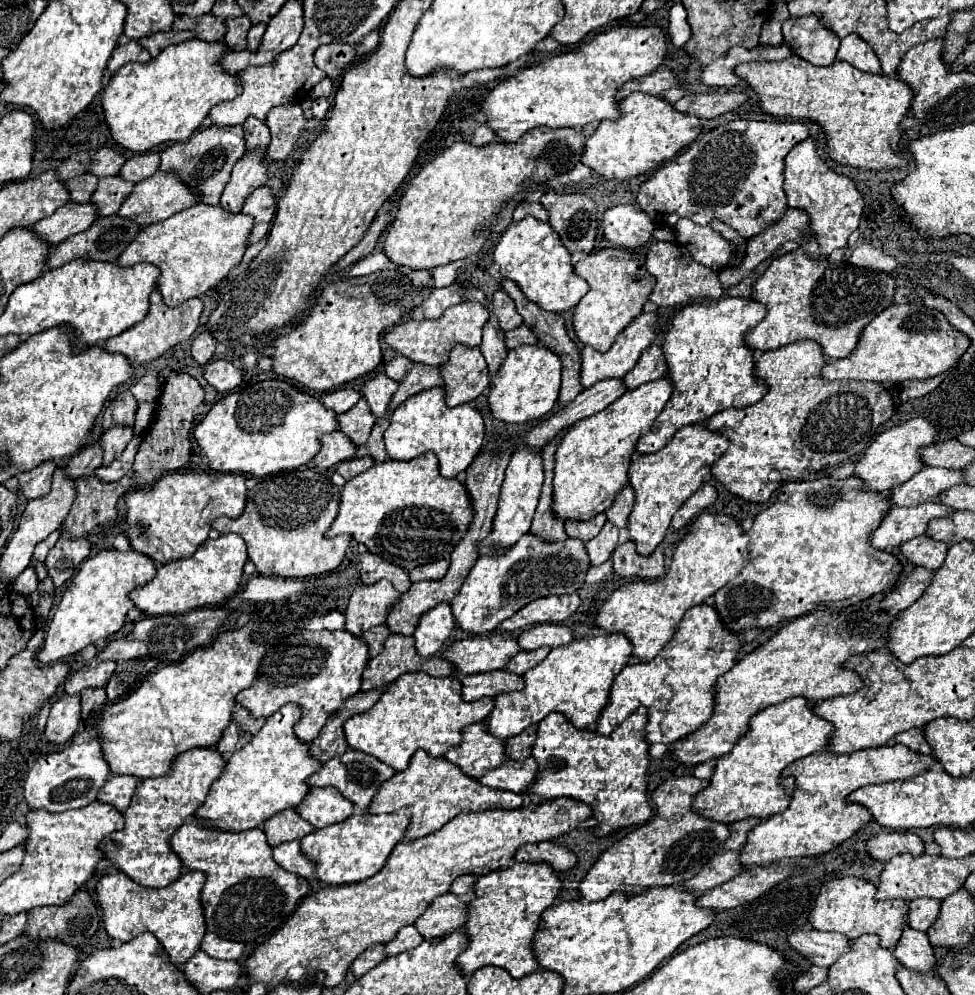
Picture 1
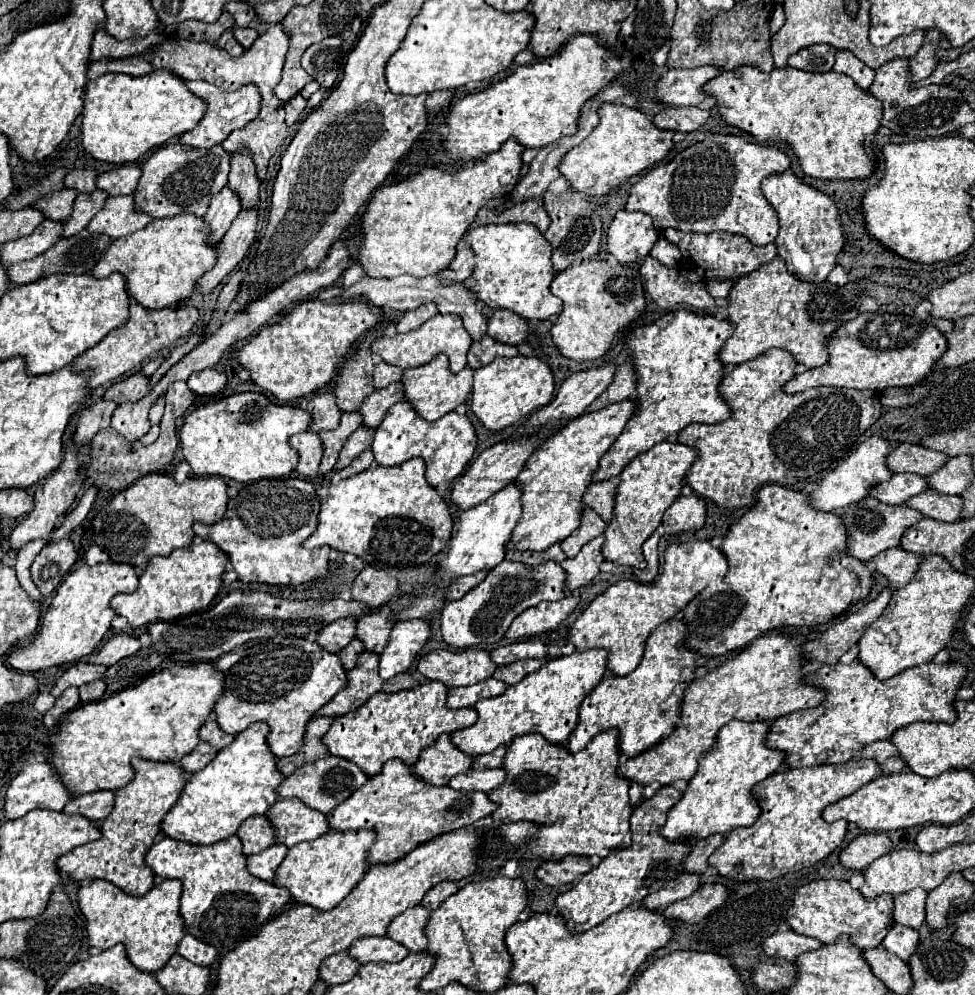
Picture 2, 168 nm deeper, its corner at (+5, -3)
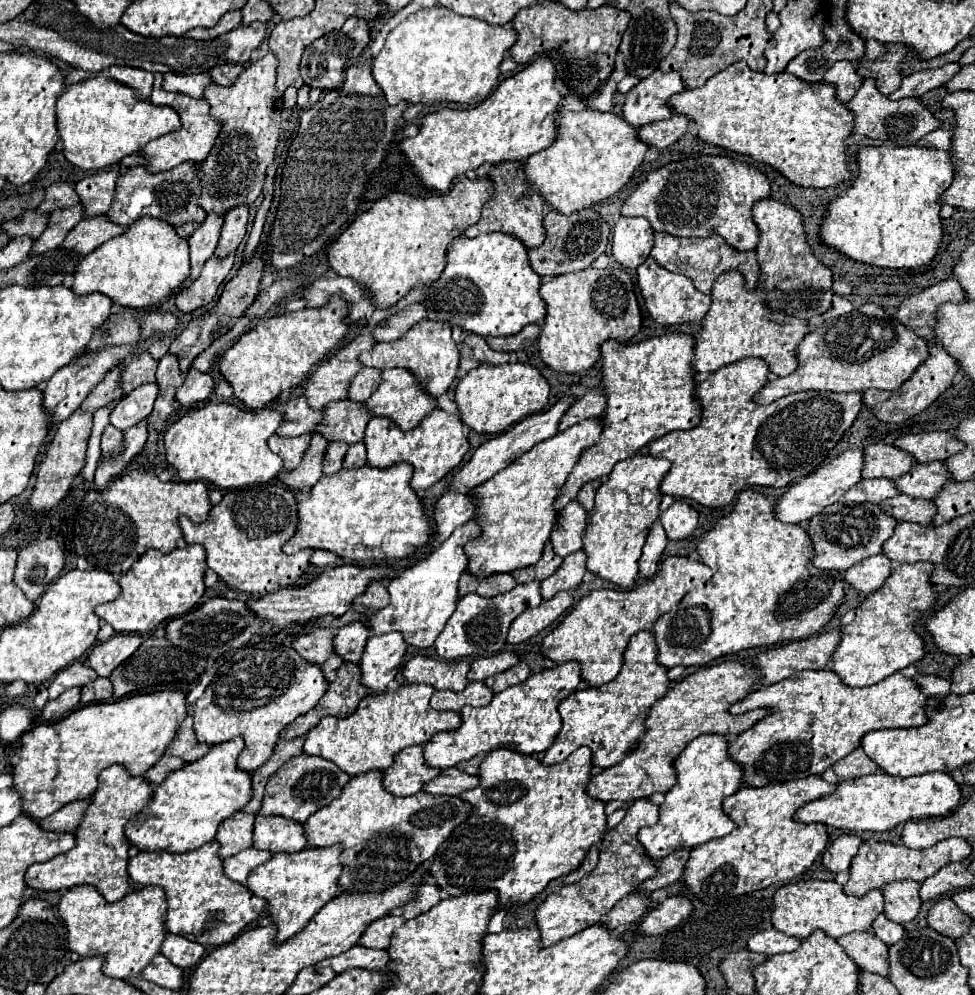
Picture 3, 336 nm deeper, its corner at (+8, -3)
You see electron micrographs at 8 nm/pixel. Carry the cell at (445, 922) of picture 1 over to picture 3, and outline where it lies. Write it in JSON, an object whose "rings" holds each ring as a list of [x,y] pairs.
{"rings":[[[386,915],[382,919],[376,919],[368,931],[364,931],[360,945],[364,947],[372,947],[372,949],[388,949],[390,947],[390,939],[394,935],[394,929],[402,927],[406,923],[404,917],[396,917],[396,915]]]}

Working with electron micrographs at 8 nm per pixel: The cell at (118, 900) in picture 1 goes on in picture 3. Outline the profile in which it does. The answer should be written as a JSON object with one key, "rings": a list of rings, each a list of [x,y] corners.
{"rings":[[[76,885],[68,889],[58,903],[58,913],[68,927],[70,949],[80,957],[104,955],[106,963],[102,971],[120,979],[140,975],[142,969],[160,953],[162,941],[168,933],[164,911],[166,895],[162,887],[144,887],[140,891],[128,893],[116,903],[108,903],[96,887]]]}

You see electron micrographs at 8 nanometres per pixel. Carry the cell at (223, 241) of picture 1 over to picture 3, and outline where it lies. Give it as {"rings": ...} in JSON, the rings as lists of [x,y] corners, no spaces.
{"rings":[[[144,217],[144,219],[138,219],[136,225],[130,225],[124,235],[106,241],[104,245],[96,247],[92,253],[82,257],[82,261],[80,261],[80,265],[76,267],[76,273],[74,273],[72,291],[78,293],[78,295],[100,291],[100,293],[108,295],[118,305],[140,309],[140,307],[150,307],[150,305],[162,303],[188,277],[190,277],[190,245],[188,245],[188,239],[180,237],[176,233],[174,225],[164,223],[162,219]]]}

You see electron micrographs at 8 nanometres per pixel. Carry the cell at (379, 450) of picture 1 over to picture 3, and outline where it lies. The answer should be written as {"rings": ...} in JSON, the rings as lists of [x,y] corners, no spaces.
{"rings":[[[330,443],[326,449],[326,467],[324,473],[326,475],[334,475],[342,469],[342,459],[348,451],[348,443]]]}

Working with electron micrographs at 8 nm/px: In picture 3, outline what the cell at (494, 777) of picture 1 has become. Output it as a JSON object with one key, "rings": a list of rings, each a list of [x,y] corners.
{"rings":[[[452,767],[452,769],[442,769],[442,773],[436,779],[432,779],[424,787],[424,791],[434,795],[460,795],[468,789],[474,789],[478,783],[480,783],[478,775],[468,775]]]}

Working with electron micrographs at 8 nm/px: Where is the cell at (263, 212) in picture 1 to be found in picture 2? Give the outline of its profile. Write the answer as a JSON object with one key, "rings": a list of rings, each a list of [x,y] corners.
{"rings":[[[247,209],[237,215],[231,229],[217,245],[217,263],[197,281],[195,285],[197,293],[209,295],[223,281],[223,277],[227,277],[243,261],[249,245],[255,239],[255,227],[257,227],[257,209]]]}

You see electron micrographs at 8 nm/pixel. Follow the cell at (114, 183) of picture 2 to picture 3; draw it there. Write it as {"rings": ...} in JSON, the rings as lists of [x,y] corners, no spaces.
{"rings":[[[104,169],[104,171],[92,173],[76,183],[76,193],[80,195],[80,201],[86,207],[84,217],[102,215],[110,209],[114,195],[116,195],[118,179],[120,179],[118,171]]]}

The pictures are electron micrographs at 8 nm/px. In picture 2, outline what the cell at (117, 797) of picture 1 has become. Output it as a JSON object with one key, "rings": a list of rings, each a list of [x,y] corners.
{"rings":[[[99,791],[99,793],[87,793],[71,799],[65,807],[63,813],[77,813],[85,815],[93,823],[103,821],[113,809],[113,793],[111,791]]]}

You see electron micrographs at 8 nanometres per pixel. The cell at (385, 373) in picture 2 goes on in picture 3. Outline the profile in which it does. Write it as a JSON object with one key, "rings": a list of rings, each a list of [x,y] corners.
{"rings":[[[364,367],[360,371],[360,375],[356,375],[356,379],[352,379],[352,389],[348,391],[348,397],[352,401],[366,401],[368,395],[372,395],[372,391],[376,391],[376,387],[380,385],[380,373],[382,373],[382,369]]]}

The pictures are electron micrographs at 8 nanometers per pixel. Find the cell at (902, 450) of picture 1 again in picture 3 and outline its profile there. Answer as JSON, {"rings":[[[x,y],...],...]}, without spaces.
{"rings":[[[848,449],[840,453],[836,459],[830,463],[822,465],[816,469],[812,475],[800,479],[794,483],[776,503],[776,517],[784,523],[802,523],[818,515],[824,507],[840,501],[848,489],[852,489],[860,479],[862,479],[862,469],[864,469],[864,451],[862,449]]]}

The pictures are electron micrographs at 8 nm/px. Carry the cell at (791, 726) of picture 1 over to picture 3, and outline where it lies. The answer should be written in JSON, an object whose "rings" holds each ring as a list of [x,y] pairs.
{"rings":[[[700,735],[678,755],[674,767],[678,771],[678,783],[666,793],[660,805],[660,821],[652,827],[644,827],[638,833],[640,843],[654,859],[666,857],[680,847],[696,847],[710,839],[728,835],[736,823],[724,815],[722,801],[744,785],[744,767],[728,753],[728,737],[724,735]]]}

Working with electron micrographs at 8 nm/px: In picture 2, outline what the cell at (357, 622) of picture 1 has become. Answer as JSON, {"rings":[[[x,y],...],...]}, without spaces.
{"rings":[[[349,617],[349,619],[339,619],[327,627],[323,627],[315,639],[315,643],[319,643],[323,649],[331,651],[331,653],[339,653],[355,635],[355,625],[357,619]]]}

